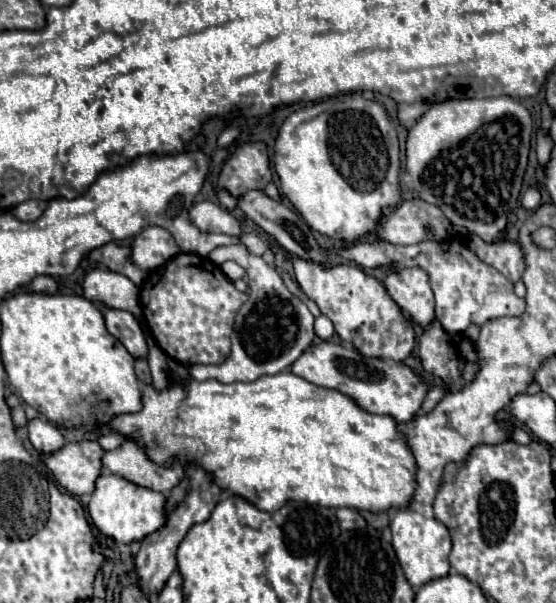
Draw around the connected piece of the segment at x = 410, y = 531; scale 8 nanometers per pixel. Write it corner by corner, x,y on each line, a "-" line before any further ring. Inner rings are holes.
403,508
395,512
391,520
391,532
393,532
393,550
411,586
423,586
429,580
447,576
451,538
449,530
441,522
437,522
435,518
425,518
423,514
411,508

